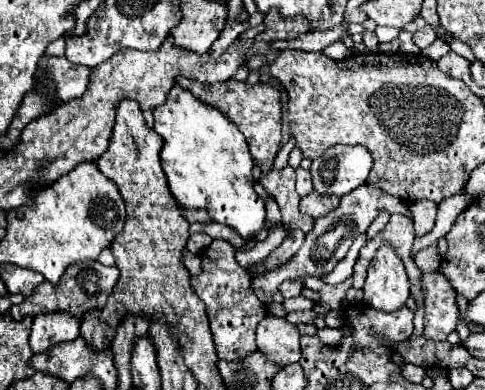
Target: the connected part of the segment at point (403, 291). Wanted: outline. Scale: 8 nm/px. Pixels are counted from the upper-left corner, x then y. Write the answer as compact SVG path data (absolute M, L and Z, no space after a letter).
M382 246L368 266L364 282L364 304L382 312L400 310L410 296L410 280L400 256Z

